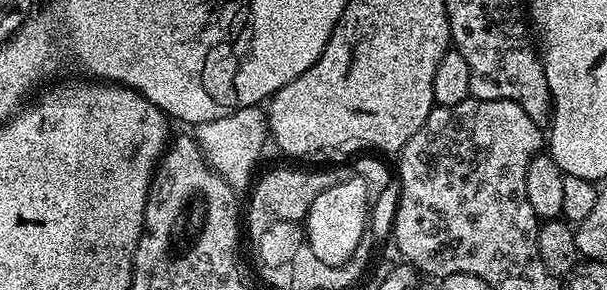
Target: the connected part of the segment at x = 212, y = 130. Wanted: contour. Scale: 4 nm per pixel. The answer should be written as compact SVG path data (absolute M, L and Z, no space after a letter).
M260 106L237 110L227 114L225 118L215 118L213 121L198 124L194 128L193 137L205 155L207 163L231 187L241 191L243 187L250 186L251 173L269 137L266 112Z

